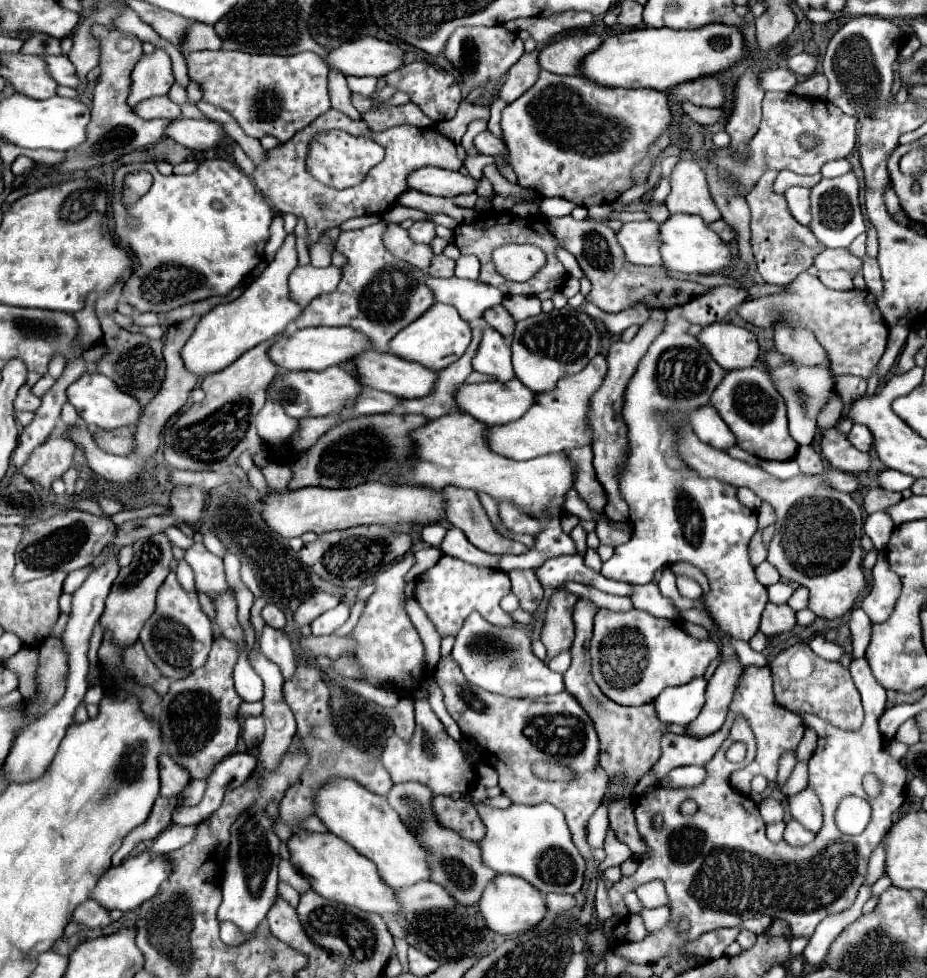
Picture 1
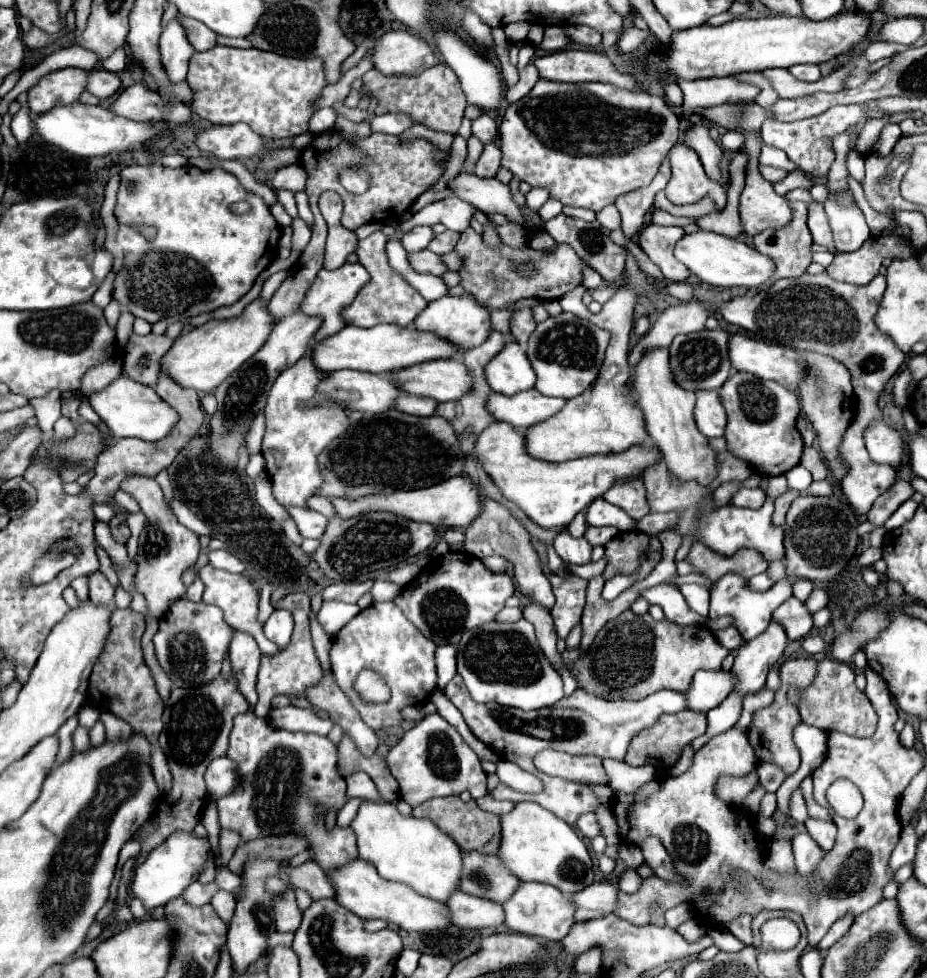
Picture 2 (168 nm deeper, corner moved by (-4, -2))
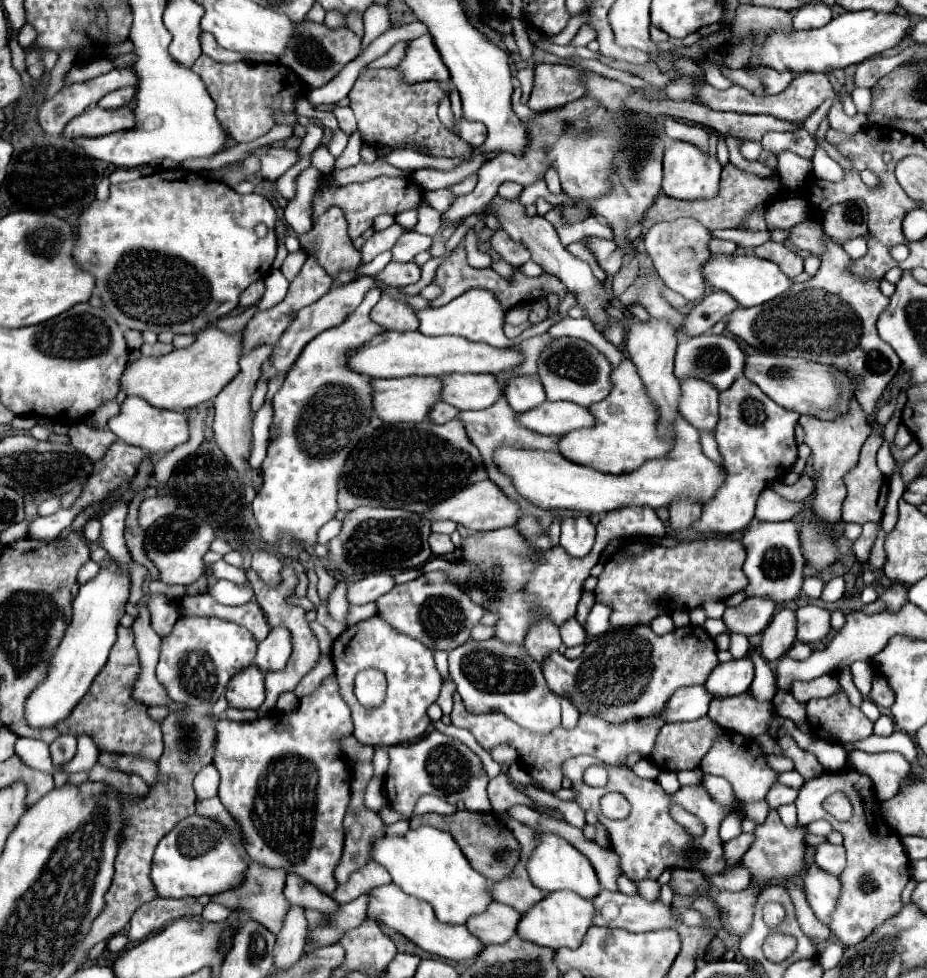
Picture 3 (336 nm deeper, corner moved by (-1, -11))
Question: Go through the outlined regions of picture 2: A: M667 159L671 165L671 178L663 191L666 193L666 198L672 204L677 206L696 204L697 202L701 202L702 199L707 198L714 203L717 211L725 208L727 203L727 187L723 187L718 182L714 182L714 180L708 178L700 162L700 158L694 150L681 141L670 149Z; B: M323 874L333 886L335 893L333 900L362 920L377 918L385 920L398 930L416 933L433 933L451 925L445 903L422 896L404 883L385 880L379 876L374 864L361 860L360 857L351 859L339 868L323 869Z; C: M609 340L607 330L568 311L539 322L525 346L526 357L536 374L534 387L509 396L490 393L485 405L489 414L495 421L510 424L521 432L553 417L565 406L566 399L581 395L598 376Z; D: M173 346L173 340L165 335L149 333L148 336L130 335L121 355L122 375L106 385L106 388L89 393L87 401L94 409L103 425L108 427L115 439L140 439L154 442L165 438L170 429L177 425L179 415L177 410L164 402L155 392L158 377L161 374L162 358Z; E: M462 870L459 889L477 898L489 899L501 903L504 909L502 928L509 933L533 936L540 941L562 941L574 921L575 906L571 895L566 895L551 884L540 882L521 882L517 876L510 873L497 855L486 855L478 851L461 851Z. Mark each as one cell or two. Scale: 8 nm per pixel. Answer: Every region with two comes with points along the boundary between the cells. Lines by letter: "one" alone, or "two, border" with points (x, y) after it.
A: one
B: one
C: two, border (532, 387), (545, 395), (563, 397), (565, 399)
D: two, border (122, 375), (138, 381), (154, 387)
E: two, border (521, 882), (514, 892), (501, 903)

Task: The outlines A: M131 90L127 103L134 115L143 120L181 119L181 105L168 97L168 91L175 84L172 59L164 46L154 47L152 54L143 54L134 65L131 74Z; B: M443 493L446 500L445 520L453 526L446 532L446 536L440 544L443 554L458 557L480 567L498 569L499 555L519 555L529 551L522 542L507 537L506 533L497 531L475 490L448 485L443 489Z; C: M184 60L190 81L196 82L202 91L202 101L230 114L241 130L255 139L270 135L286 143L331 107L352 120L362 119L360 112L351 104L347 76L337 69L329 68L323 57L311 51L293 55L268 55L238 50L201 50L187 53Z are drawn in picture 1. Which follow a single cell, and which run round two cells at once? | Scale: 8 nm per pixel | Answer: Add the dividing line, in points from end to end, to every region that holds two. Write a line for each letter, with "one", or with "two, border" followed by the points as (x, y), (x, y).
A: two, border (166, 95), (161, 94), (147, 97), (136, 103), (132, 108)
B: two, border (453, 527), (457, 527), (480, 549), (498, 556)
C: two, border (331, 69), (326, 78), (326, 87), (331, 106)

